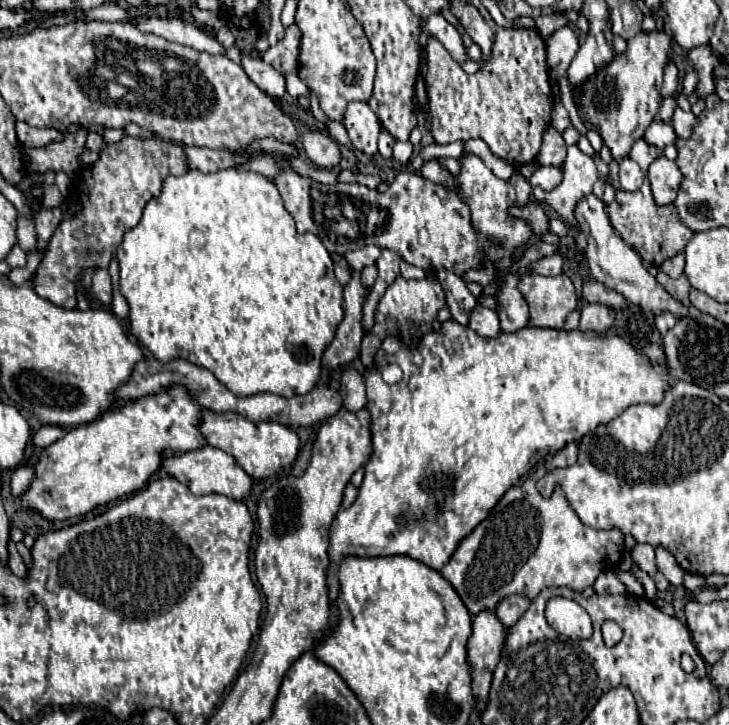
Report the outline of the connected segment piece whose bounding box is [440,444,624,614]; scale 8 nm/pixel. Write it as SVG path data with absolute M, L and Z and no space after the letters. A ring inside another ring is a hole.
M568 444L560 452L556 452L550 460L544 460L538 464L536 472L530 474L522 484L512 486L502 500L490 510L488 518L482 520L470 536L466 536L450 562L440 570L442 576L454 586L458 596L464 600L470 614L478 614L484 608L494 610L496 604L510 596L510 594L526 594L528 598L536 598L542 588L548 586L568 586L574 590L592 586L598 574L606 570L616 570L624 556L624 534L618 528L610 530L594 530L590 526L584 526L580 518L574 514L572 508L568 508L566 500L546 500L536 490L536 480L558 466L570 466L578 458L578 444ZM532 510L538 510L540 516L532 516Z

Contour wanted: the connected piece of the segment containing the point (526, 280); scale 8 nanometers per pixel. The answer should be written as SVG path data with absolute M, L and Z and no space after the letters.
M566 274L560 276L522 276L518 290L530 308L530 326L554 328L564 326L566 316L576 308L576 292Z

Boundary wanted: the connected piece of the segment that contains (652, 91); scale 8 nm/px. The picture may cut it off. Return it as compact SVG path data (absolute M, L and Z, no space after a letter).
M664 30L638 32L628 40L628 48L622 56L616 56L582 86L582 116L598 126L604 144L616 160L622 160L632 144L644 136L660 108L658 90L662 86L664 66L670 60L670 42Z

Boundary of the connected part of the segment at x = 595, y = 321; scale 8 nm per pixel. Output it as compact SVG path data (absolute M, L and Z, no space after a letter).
M586 304L582 308L578 330L604 334L612 324L614 324L614 310L612 308L600 306L600 304Z

